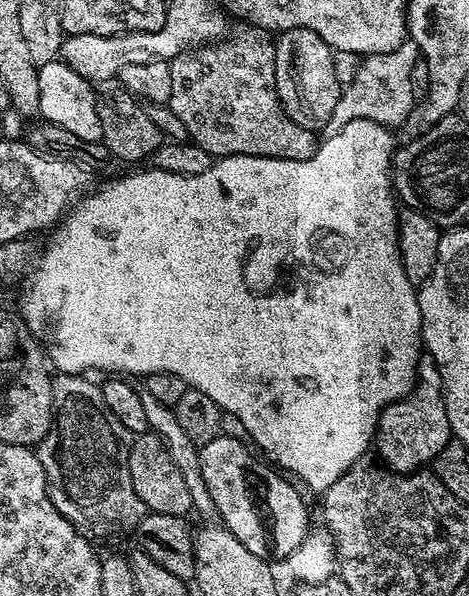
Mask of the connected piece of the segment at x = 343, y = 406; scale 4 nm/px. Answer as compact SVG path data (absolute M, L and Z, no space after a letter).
M350 120L350 124L343 126L336 134L327 135L317 145L314 156L310 156L306 160L278 160L277 158L259 158L258 156L238 156L235 154L229 158L216 158L212 167L206 172L198 172L198 176L178 176L174 172L162 172L155 168L147 168L148 170L140 170L137 174L128 174L125 178L116 178L113 182L106 183L101 190L94 191L93 194L85 193L56 223L51 233L47 235L49 238L48 243L44 246L44 255L41 258L39 255L38 261L31 271L32 287L25 292L24 303L18 307L19 313L22 315L25 324L42 343L49 363L59 373L83 375L85 372L92 372L88 370L112 370L108 372L116 376L132 376L128 374L143 376L154 372L174 372L174 376L182 376L182 380L186 380L191 389L206 392L206 396L210 396L210 400L214 400L214 404L218 404L221 411L234 413L235 416L238 416L242 420L243 427L246 428L249 439L252 442L256 441L269 454L267 457L281 471L287 472L289 475L297 474L310 489L323 492L327 490L330 484L334 484L334 480L338 480L338 476L342 476L347 472L359 458L365 457L369 453L368 450L370 450L376 437L376 425L384 409L397 402L399 398L405 398L407 394L412 392L412 388L416 384L416 366L420 363L422 353L422 339L420 337L422 316L420 315L420 305L416 299L418 290L406 276L404 265L400 259L398 202L393 194L394 187L390 177L392 155L397 149L398 142L392 139L392 134L393 131L389 127L382 126L374 120Z

